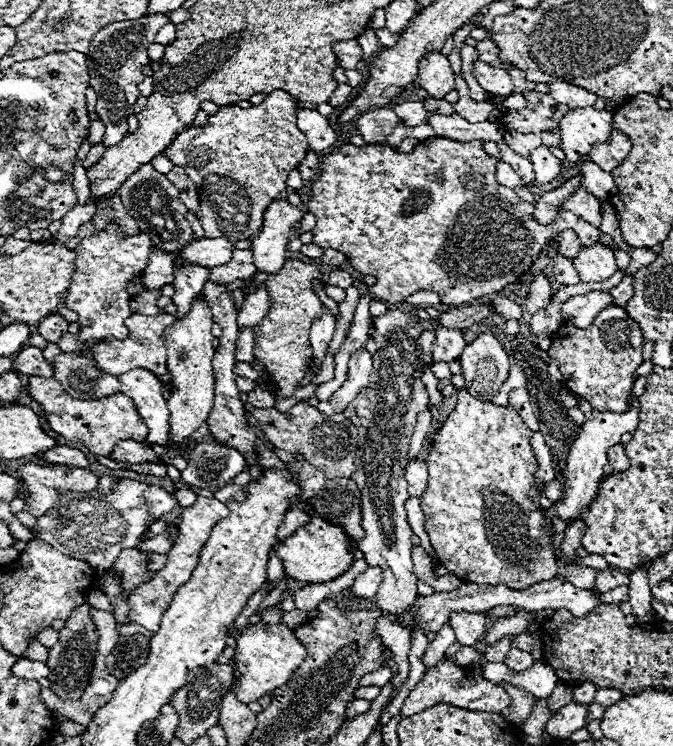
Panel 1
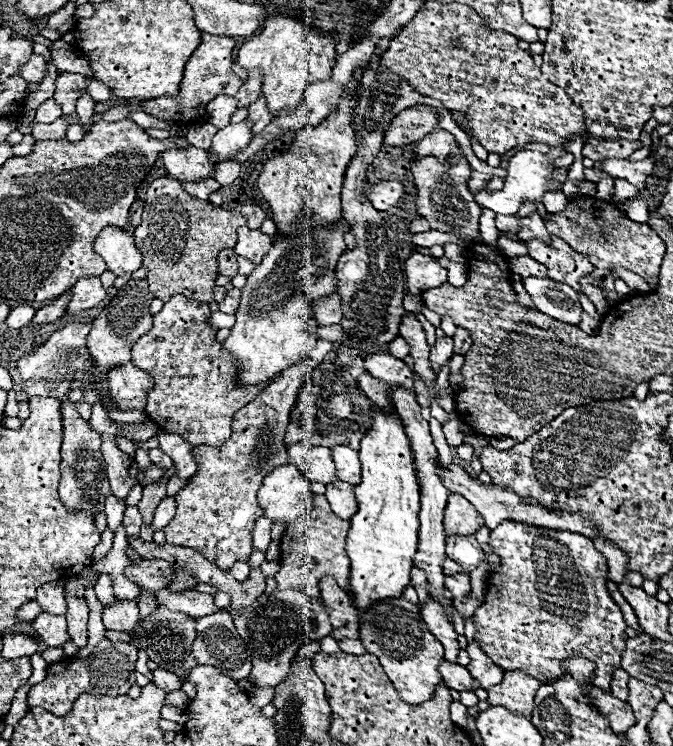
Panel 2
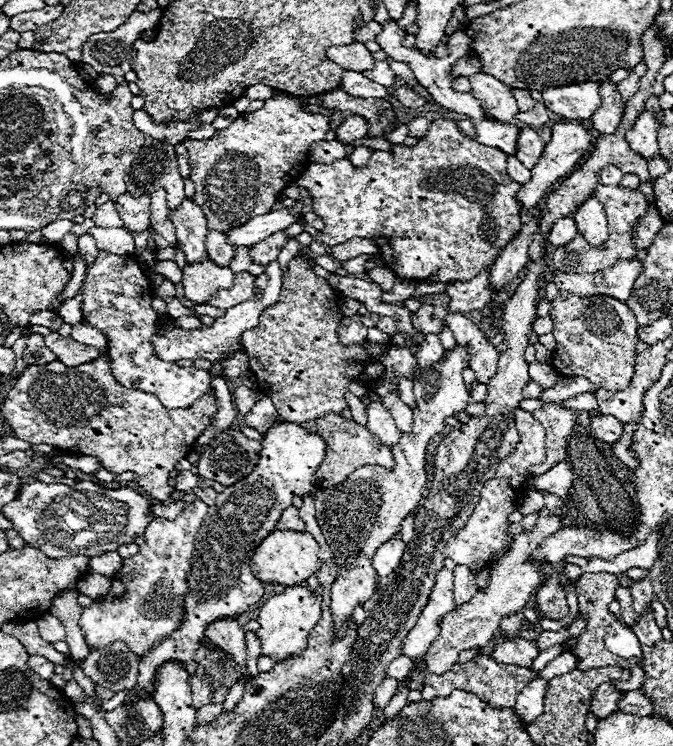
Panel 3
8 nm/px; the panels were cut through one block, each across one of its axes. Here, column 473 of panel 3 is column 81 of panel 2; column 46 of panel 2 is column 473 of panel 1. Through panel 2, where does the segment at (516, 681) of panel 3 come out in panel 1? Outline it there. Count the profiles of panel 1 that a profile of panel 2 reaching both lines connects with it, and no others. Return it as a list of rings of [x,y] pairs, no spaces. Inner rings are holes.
[[[440,660],[434,668],[430,668],[426,672],[426,676],[414,686],[414,690],[410,692],[410,696],[406,698],[400,714],[402,716],[412,716],[412,714],[418,714],[434,704],[452,704],[452,706],[458,706],[458,708],[464,708],[464,710],[480,710],[480,712],[494,712],[494,714],[500,714],[502,708],[510,706],[510,696],[508,692],[496,684],[496,682],[490,682],[490,680],[484,680],[482,674],[474,674],[470,672],[470,668],[462,668],[462,666],[456,666],[448,660]]]

